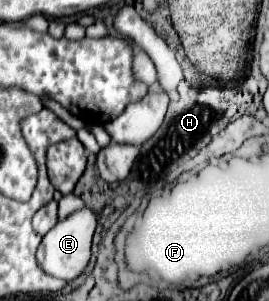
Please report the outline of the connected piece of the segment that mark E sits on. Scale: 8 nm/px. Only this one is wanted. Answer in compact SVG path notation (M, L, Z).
M87 206L81 208L81 210L77 210L77 212L73 212L65 220L59 220L43 236L43 242L41 242L39 250L37 250L37 262L43 266L43 270L47 274L71 282L73 278L77 278L85 270L85 266L89 262L89 256L91 256L91 238L93 238L95 226L97 226L97 216Z

